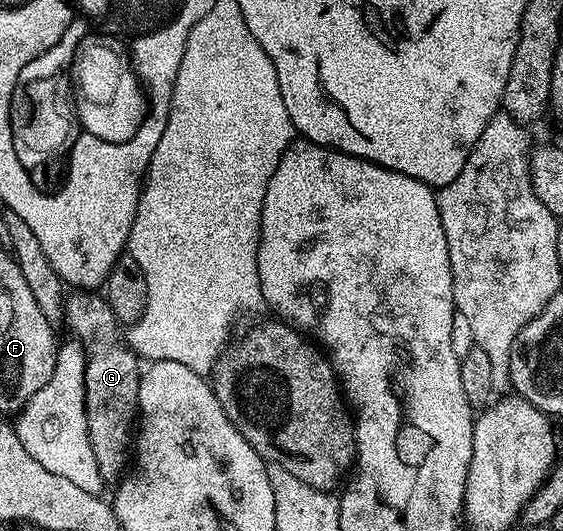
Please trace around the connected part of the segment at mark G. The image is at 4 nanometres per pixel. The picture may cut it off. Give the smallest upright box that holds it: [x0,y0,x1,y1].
[66,294,142,481]

